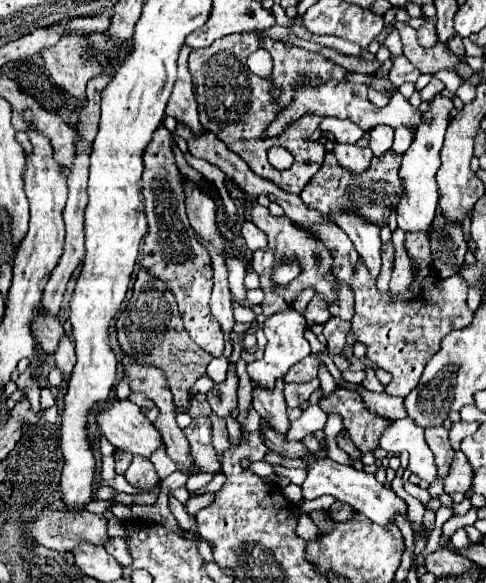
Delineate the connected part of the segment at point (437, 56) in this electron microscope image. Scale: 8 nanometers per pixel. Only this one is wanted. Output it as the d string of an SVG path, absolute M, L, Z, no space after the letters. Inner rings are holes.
M394 20L394 26L400 32L400 38L404 44L404 56L410 62L416 62L422 74L432 74L432 70L456 70L458 56L450 48L438 44L426 50L418 44L414 28L410 28L406 22L400 22L400 20Z

